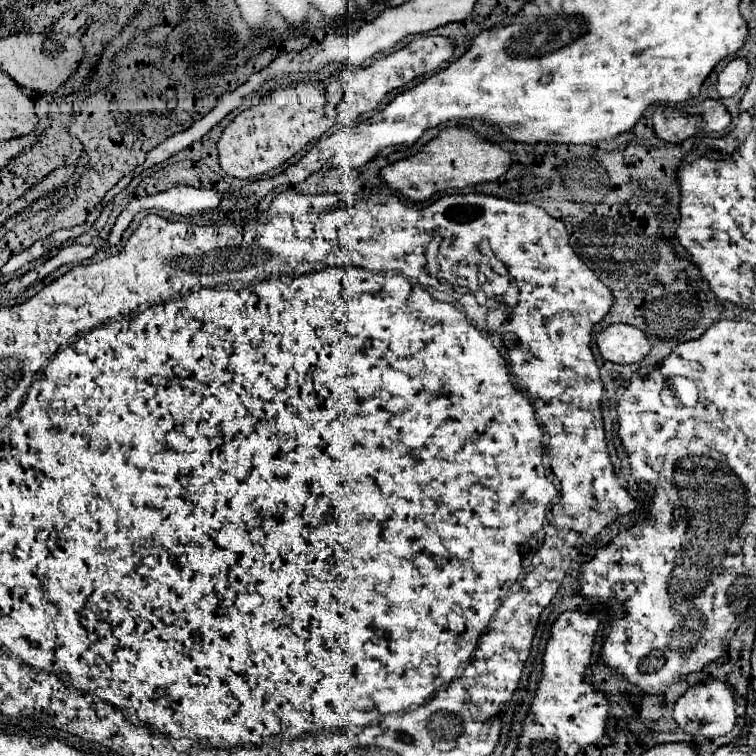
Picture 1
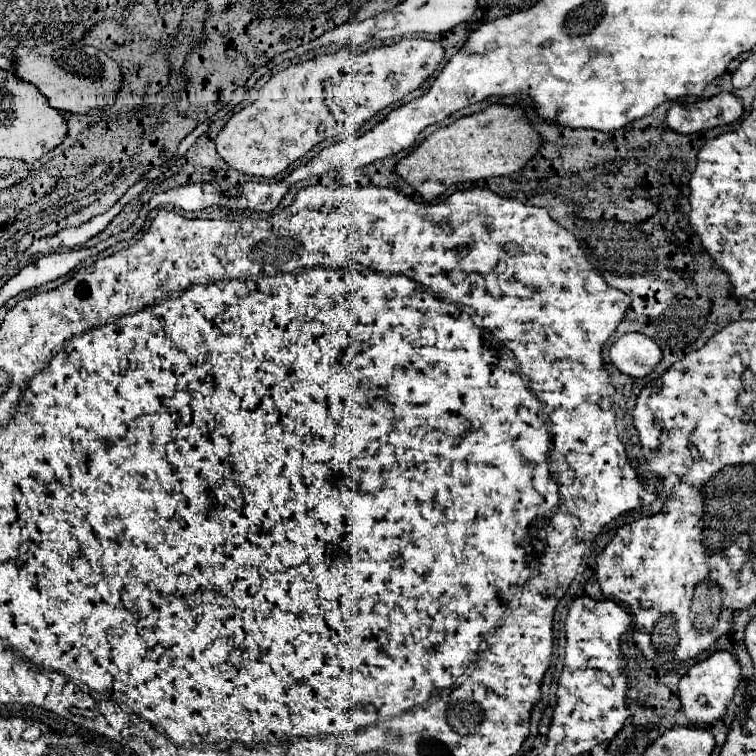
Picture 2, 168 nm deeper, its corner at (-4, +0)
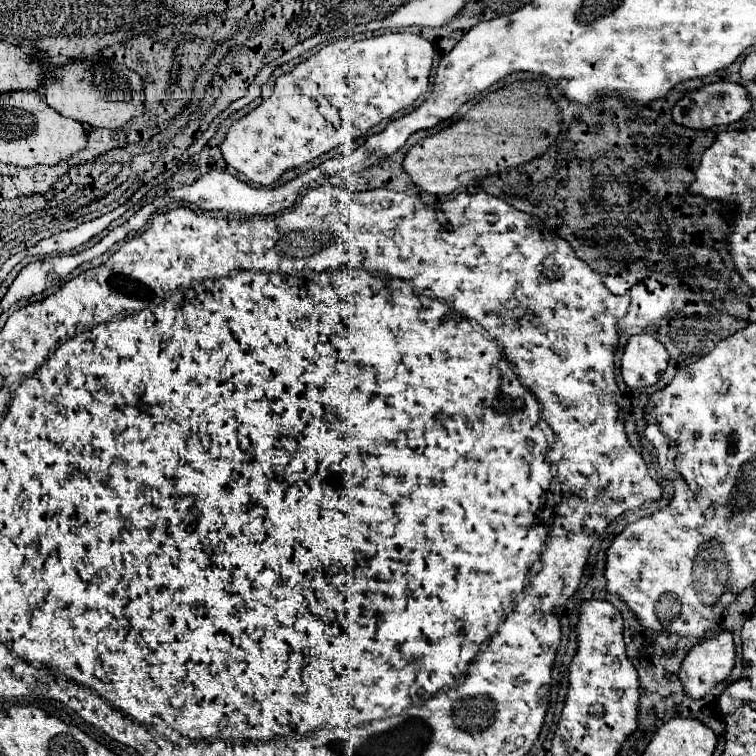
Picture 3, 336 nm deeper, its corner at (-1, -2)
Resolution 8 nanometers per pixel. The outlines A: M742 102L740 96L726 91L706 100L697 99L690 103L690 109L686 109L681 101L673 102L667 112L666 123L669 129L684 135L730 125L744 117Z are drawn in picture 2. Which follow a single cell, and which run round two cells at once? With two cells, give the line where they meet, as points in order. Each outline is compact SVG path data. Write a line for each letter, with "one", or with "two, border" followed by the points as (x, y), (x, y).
A: one

